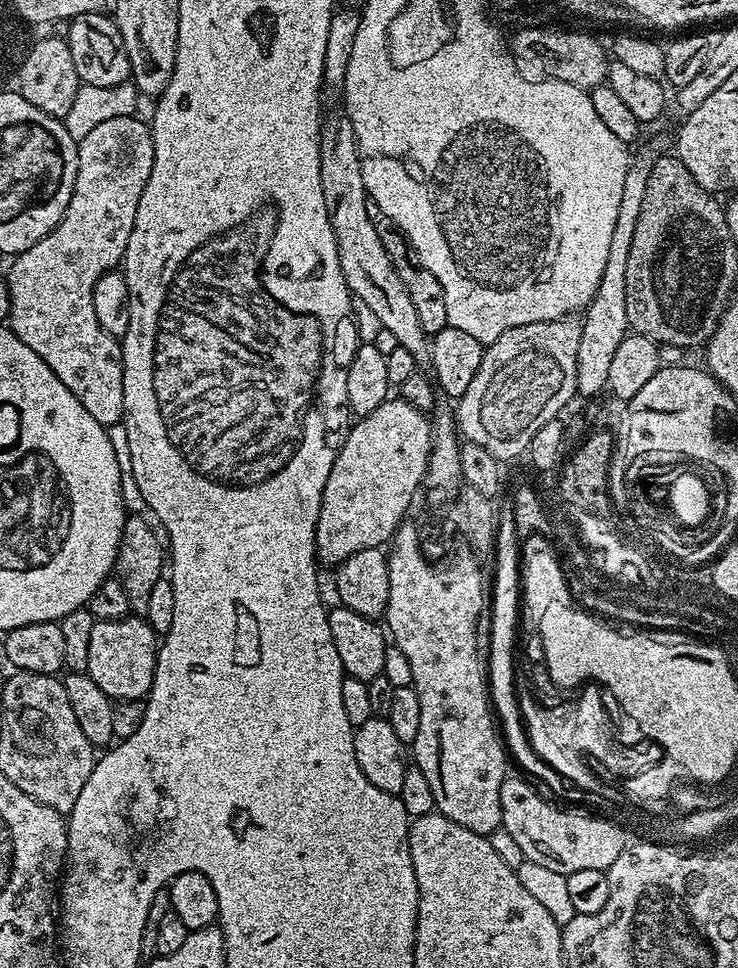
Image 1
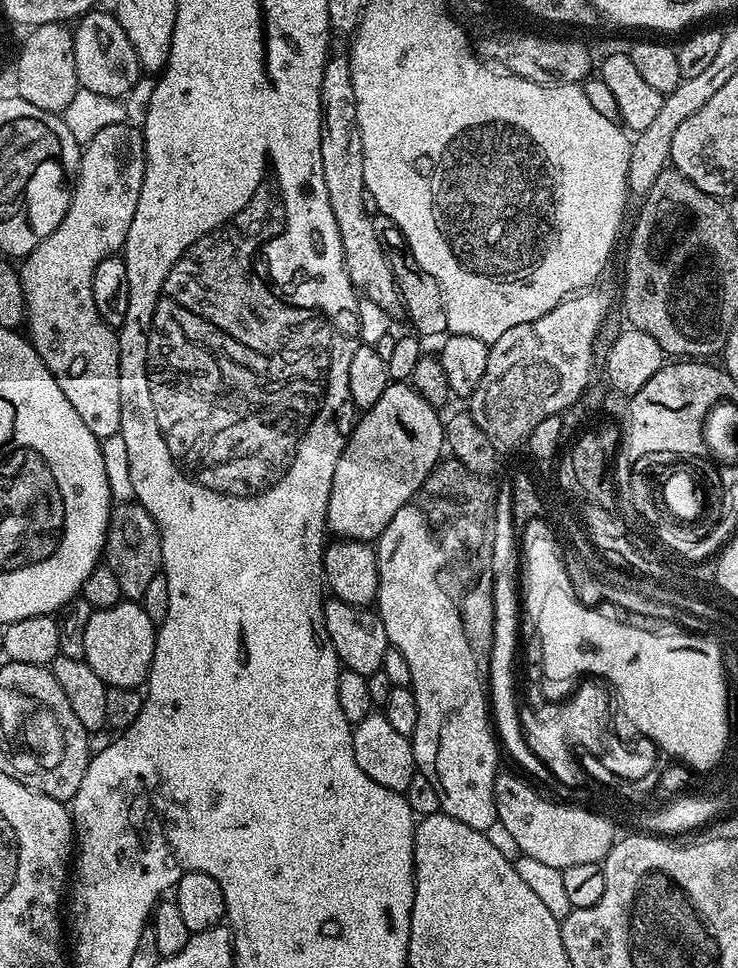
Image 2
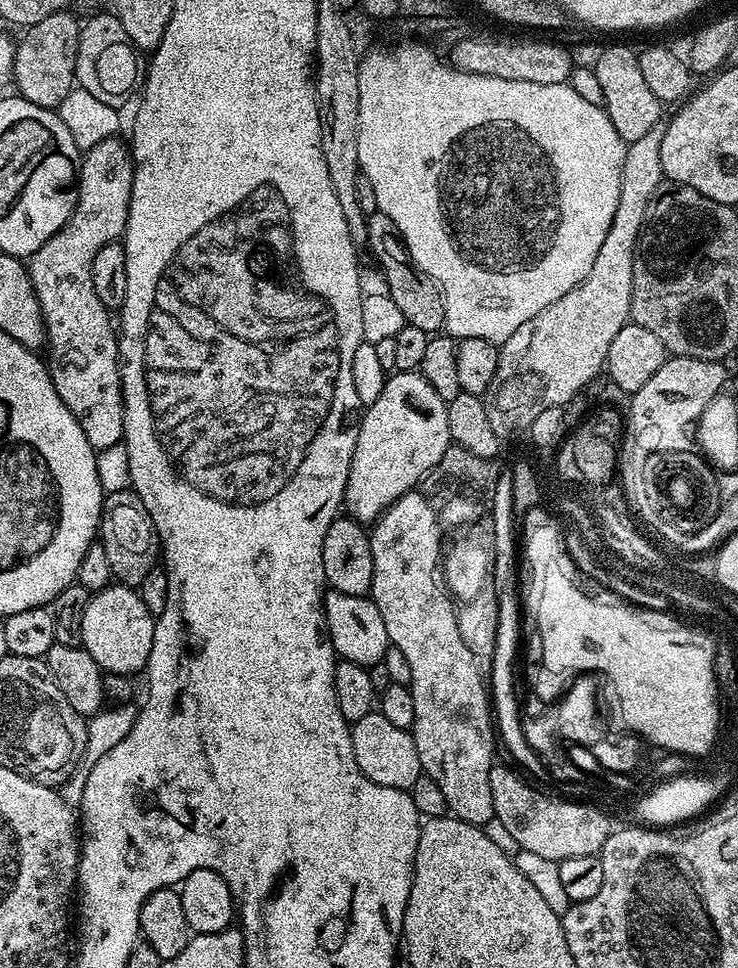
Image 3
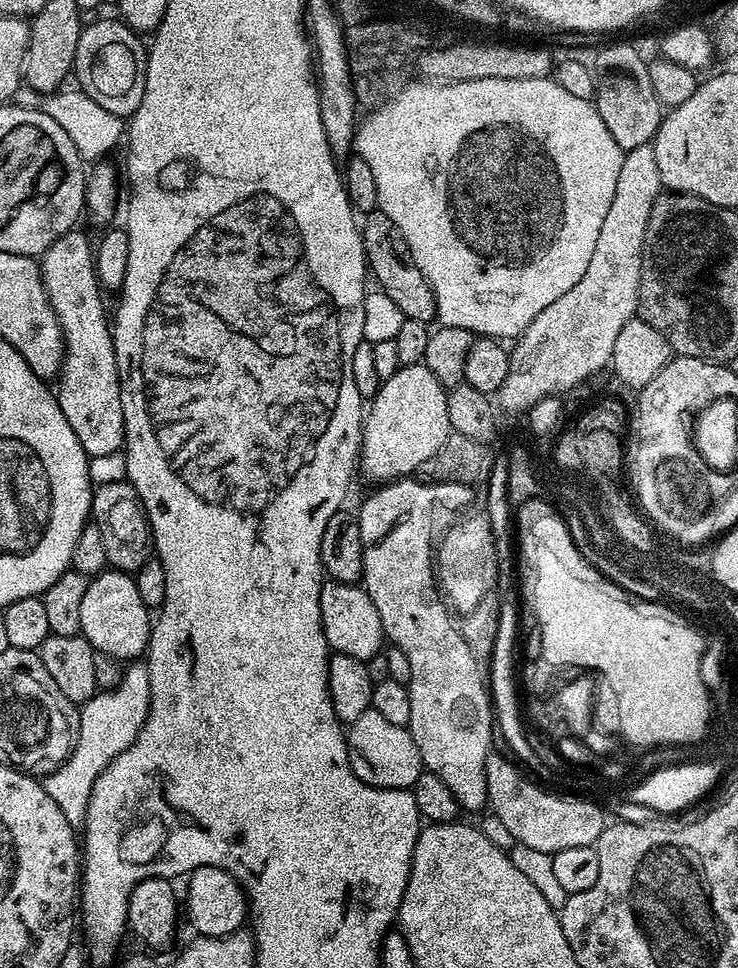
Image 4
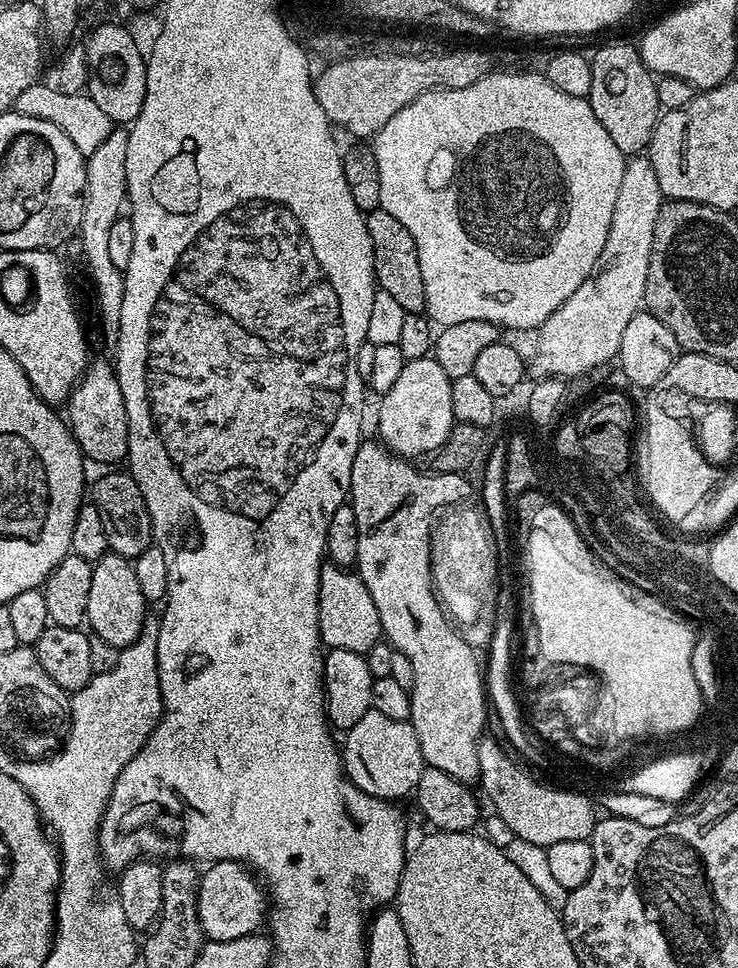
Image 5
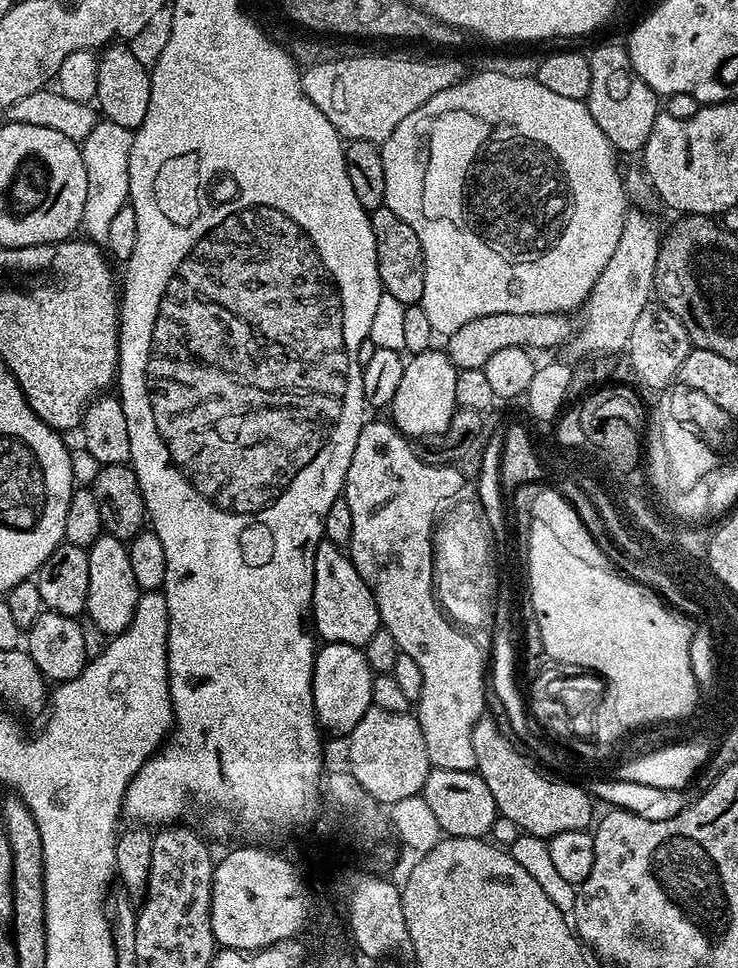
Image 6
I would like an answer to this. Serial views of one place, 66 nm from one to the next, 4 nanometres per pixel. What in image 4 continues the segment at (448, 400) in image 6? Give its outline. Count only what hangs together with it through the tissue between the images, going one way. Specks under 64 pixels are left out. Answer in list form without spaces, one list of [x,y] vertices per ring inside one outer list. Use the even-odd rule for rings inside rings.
[[[422,362],[403,365],[391,378],[383,381],[376,395],[371,397],[372,409],[370,407],[367,409],[362,421],[358,468],[361,473],[364,471],[365,478],[376,480],[375,482],[391,482],[419,473],[422,462],[426,462],[426,458],[434,458],[434,454],[438,454],[442,442],[446,442],[450,434],[446,414],[447,401],[446,389],[438,382],[438,378],[434,378],[434,374],[430,374],[430,370]]]

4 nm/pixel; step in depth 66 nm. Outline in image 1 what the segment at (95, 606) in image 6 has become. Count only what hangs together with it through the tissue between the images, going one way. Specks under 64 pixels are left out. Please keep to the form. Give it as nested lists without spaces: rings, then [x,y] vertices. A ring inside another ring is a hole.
[[[129,614],[122,620],[98,620],[90,633],[90,662],[87,674],[98,682],[102,694],[106,694],[114,701],[141,700],[147,697],[154,682],[156,669],[156,649],[158,647],[158,633],[148,625],[147,619],[135,614]]]

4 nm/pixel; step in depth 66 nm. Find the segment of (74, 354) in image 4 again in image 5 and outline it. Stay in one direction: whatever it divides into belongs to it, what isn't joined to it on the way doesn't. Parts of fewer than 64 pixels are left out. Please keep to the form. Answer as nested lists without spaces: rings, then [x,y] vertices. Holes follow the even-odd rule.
[[[93,359],[84,369],[80,383],[73,388],[66,401],[66,423],[72,437],[76,439],[76,445],[85,456],[94,458],[94,462],[106,462],[109,466],[116,466],[119,462],[127,461],[128,458],[128,419],[126,418],[126,402],[122,398],[122,386],[116,377],[116,369],[111,363],[104,360]]]

